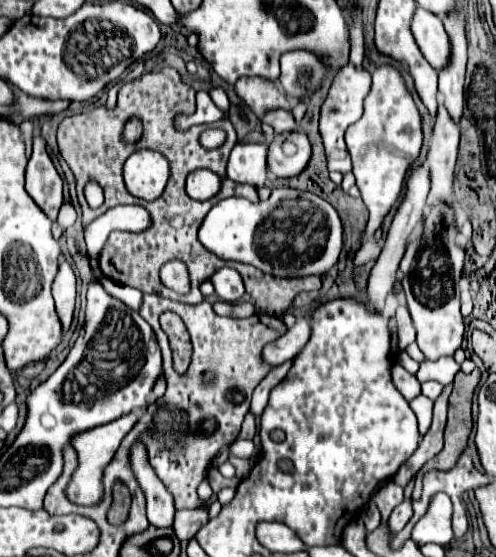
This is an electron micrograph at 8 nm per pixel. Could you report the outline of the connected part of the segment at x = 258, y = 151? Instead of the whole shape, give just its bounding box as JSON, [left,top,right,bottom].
[227,142,267,188]

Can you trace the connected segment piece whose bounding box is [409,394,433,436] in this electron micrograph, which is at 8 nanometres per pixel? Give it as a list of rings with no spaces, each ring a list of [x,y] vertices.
[[[419,394],[417,398],[413,398],[409,402],[409,406],[413,408],[413,412],[417,414],[417,422],[419,422],[419,432],[421,436],[429,430],[429,424],[431,424],[431,412],[433,412],[433,400],[429,400],[427,396]]]

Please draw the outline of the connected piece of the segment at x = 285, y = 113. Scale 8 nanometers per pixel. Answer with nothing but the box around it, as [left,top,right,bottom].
[259,108,297,134]

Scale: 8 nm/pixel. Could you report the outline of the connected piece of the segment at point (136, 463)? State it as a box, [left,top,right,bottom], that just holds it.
[131,442,175,526]

